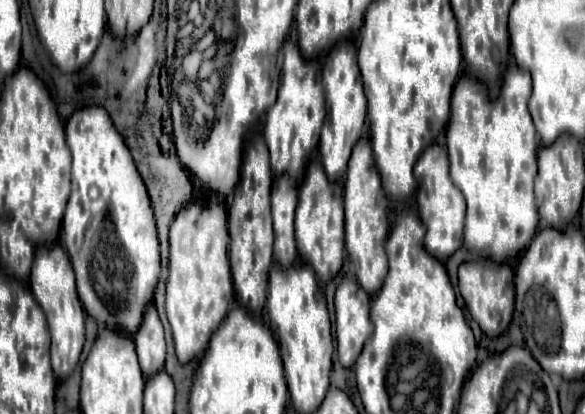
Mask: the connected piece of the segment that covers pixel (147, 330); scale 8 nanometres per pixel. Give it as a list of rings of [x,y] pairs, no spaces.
[[[154,304],[146,308],[144,322],[138,334],[134,336],[134,344],[136,344],[136,354],[144,378],[152,378],[154,374],[158,374],[158,370],[164,368],[164,360],[166,360],[164,328],[160,324]]]

